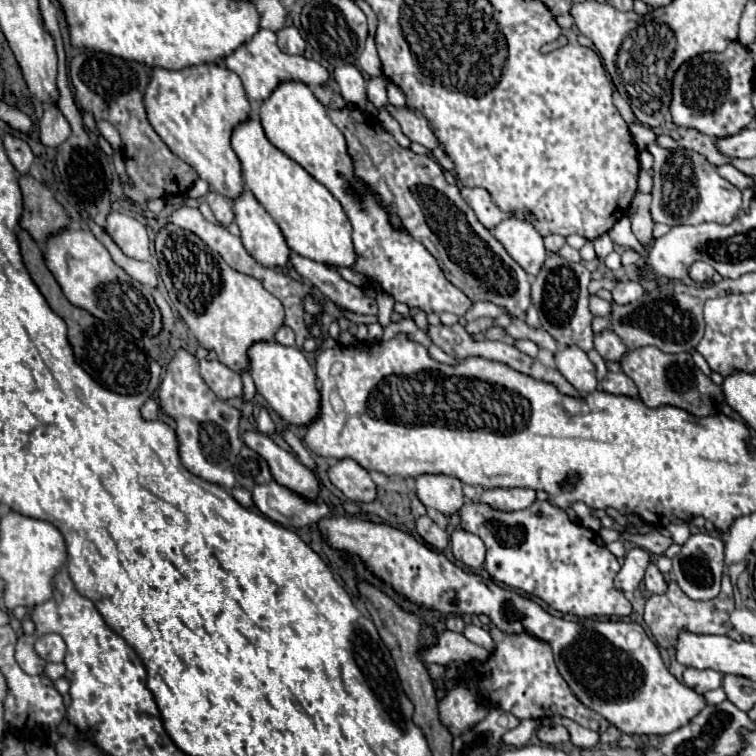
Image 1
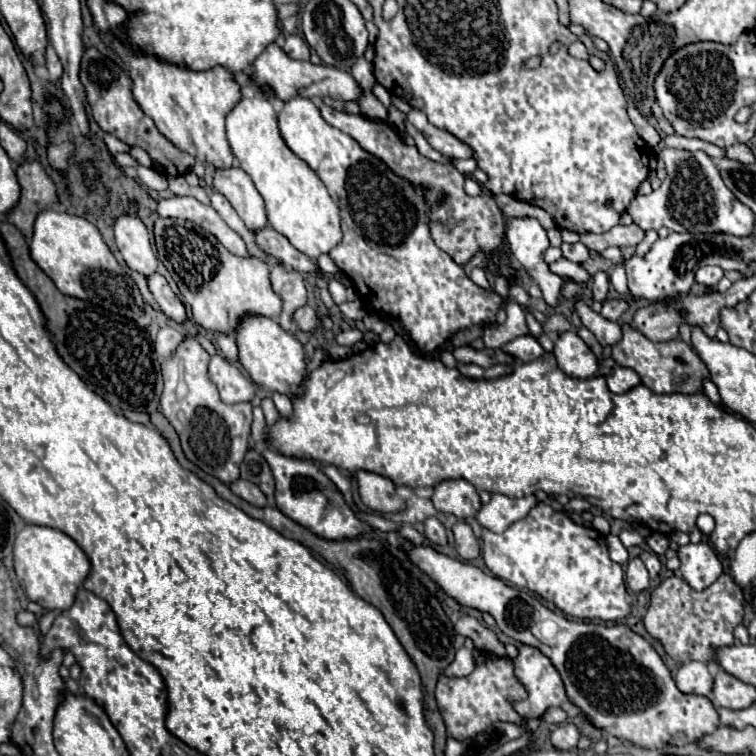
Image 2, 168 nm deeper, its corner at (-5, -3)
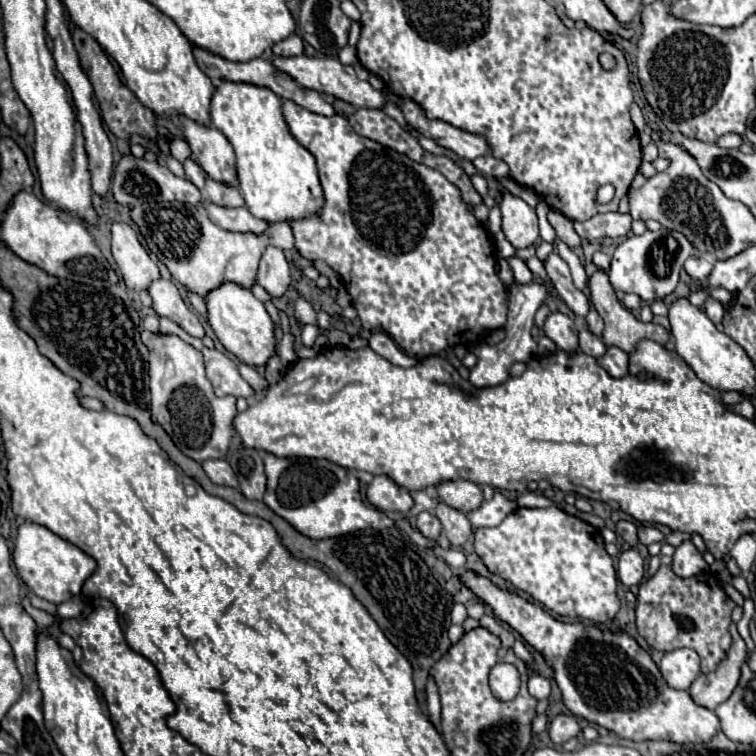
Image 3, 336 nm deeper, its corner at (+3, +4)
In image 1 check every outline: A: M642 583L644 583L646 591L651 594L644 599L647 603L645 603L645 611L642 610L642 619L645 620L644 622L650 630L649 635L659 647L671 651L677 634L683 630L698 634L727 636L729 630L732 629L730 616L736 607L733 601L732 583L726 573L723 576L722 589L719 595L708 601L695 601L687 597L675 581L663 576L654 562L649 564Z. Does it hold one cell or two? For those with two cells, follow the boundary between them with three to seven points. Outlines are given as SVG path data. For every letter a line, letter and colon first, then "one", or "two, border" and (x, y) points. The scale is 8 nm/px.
A: two, border (669, 579), (667, 588), (662, 594), (651, 594)

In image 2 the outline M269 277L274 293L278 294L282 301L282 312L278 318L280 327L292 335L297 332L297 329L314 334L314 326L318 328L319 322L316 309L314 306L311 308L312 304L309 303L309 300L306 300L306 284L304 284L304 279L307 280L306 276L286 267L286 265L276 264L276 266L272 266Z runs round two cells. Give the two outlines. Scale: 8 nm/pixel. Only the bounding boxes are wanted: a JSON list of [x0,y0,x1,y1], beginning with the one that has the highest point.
[[269,264,309,335],[294,304,319,334]]

